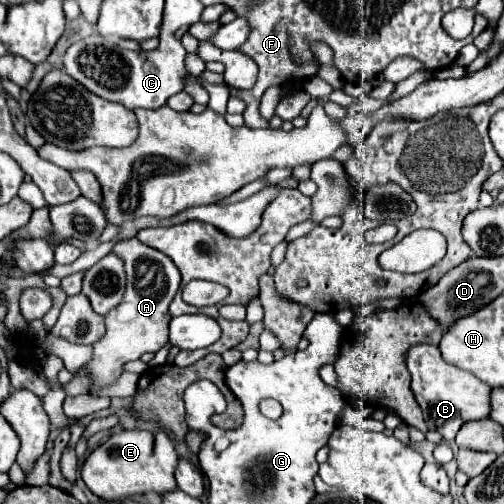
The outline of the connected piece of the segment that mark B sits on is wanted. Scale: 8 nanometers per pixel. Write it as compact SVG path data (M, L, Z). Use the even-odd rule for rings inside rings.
M416 344L406 352L406 368L412 376L410 388L424 412L424 420L430 430L436 430L444 436L444 440L454 440L458 428L468 420L488 418L490 412L490 386L482 384L474 374L460 370L452 364L446 364L432 344Z

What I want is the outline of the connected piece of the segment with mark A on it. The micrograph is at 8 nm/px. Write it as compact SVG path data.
M130 238L118 242L114 246L114 254L124 260L128 294L124 294L122 302L104 316L106 334L94 344L94 358L88 362L94 378L94 390L118 380L126 362L138 360L144 352L158 352L168 342L168 324L172 320L168 306L180 288L180 276L174 262L158 250L144 246L140 240Z

